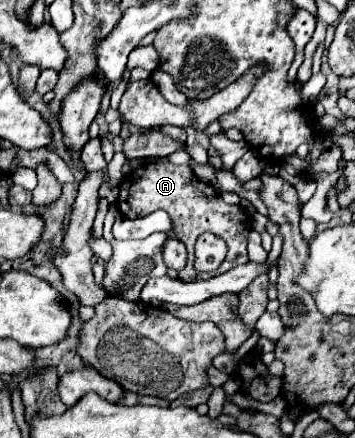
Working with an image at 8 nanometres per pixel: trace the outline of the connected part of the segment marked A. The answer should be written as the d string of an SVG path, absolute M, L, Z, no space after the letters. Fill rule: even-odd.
M170 162L140 164L120 184L120 198L118 198L117 204L120 212L128 218L140 218L140 216L146 216L146 214L154 212L156 208L162 208L170 214L170 218L174 222L174 230L176 232L186 232L186 242L184 244L188 248L188 262L186 262L186 268L180 270L180 274L178 274L178 278L182 282L196 280L196 278L188 278L188 276L210 278L214 274L226 272L228 268L234 268L238 264L248 262L246 238L252 230L252 218L240 206L226 204L220 198L220 194L216 192L214 186L210 186L210 184L206 184L206 182L202 182L194 176L194 172L190 170L188 164L182 164L182 166L176 166L176 164L170 164ZM204 232L212 232L216 236L222 236L228 244L228 256L224 260L224 268L218 268L216 272L198 272L192 264L192 236L200 236Z

